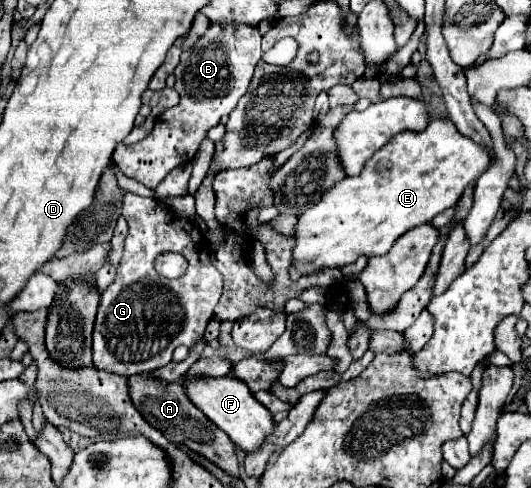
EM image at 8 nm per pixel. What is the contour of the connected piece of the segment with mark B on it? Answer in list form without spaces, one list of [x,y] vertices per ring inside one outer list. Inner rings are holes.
[[[210,25],[210,29],[194,43],[194,47],[182,53],[180,65],[174,71],[176,85],[174,89],[180,95],[180,103],[168,111],[164,111],[152,129],[152,133],[134,143],[120,143],[114,151],[114,163],[118,169],[144,183],[150,189],[156,185],[178,165],[190,163],[200,147],[200,143],[208,137],[208,129],[220,123],[220,117],[230,115],[238,105],[240,97],[246,93],[254,67],[262,59],[260,49],[260,31],[250,25]]]

